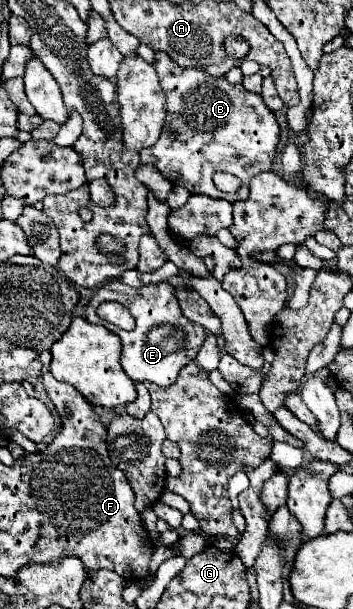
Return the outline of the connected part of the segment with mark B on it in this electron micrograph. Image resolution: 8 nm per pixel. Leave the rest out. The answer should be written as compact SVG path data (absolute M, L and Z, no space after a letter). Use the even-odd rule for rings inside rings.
M155 53L155 71L161 79L161 87L167 95L167 119L163 125L163 133L159 135L157 143L141 149L141 163L151 163L159 169L159 173L169 179L173 185L185 187L189 193L203 193L215 199L227 199L227 201L239 201L239 199L247 199L249 195L249 181L263 173L263 171L271 171L273 167L273 159L277 153L277 145L281 139L281 129L279 123L273 115L273 111L267 109L265 101L261 95L247 91L241 83L231 85L225 77L211 77L207 73L203 73L201 69L183 69L179 67L167 53ZM177 131L179 137L173 139L171 133ZM223 171L223 173L231 173L235 177L241 179L241 187L237 193L223 193L215 187L213 183L213 173Z

